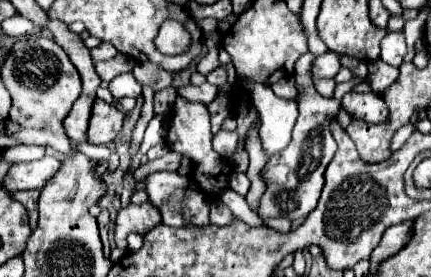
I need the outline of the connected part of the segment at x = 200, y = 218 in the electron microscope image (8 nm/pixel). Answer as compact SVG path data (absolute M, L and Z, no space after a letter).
M159 171L153 173L153 177L147 177L145 185L151 205L161 211L163 223L171 227L185 223L203 227L209 223L211 199L195 189L195 181L191 181L189 175L183 177L175 171Z

